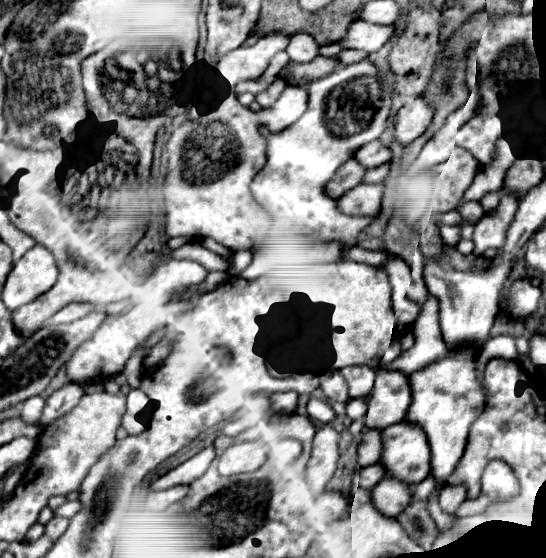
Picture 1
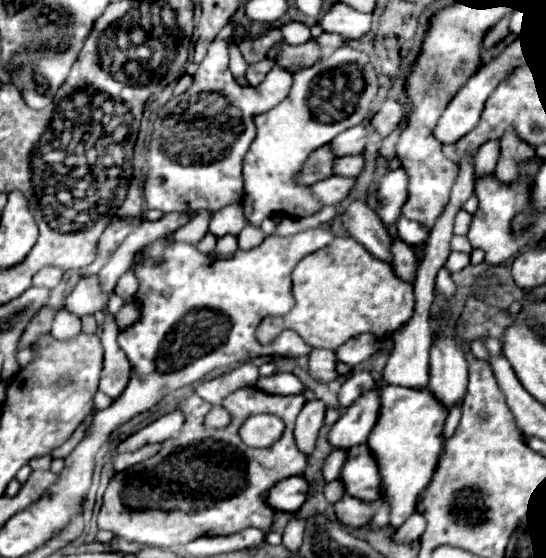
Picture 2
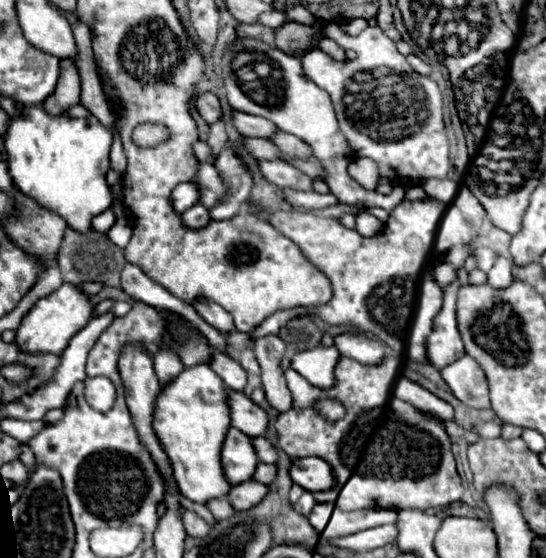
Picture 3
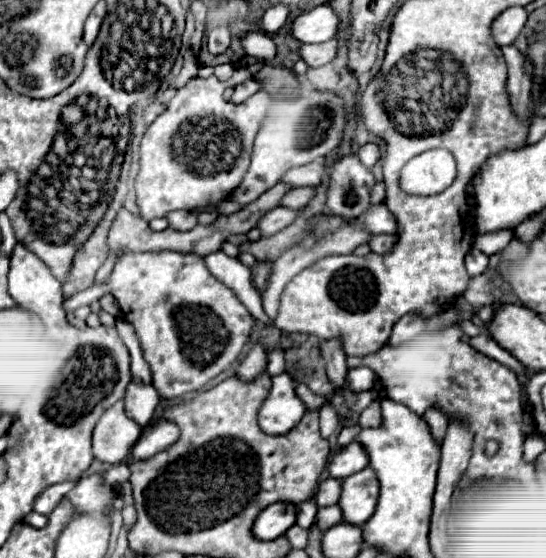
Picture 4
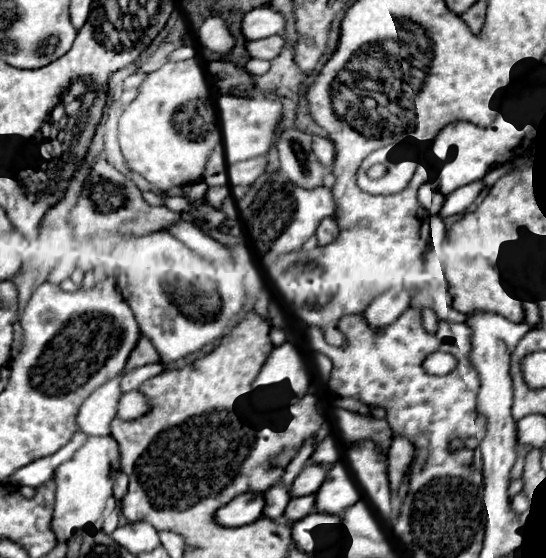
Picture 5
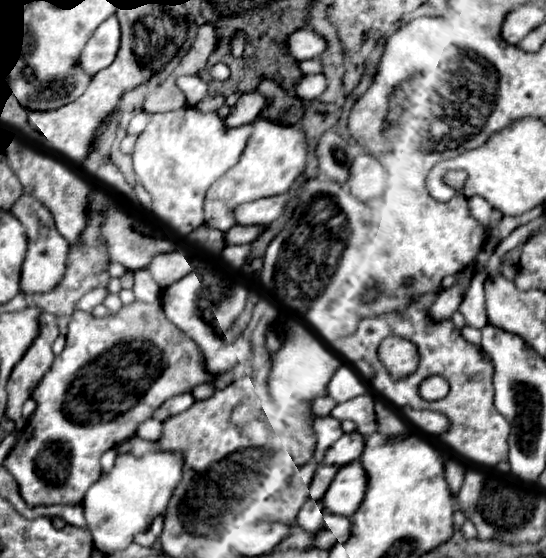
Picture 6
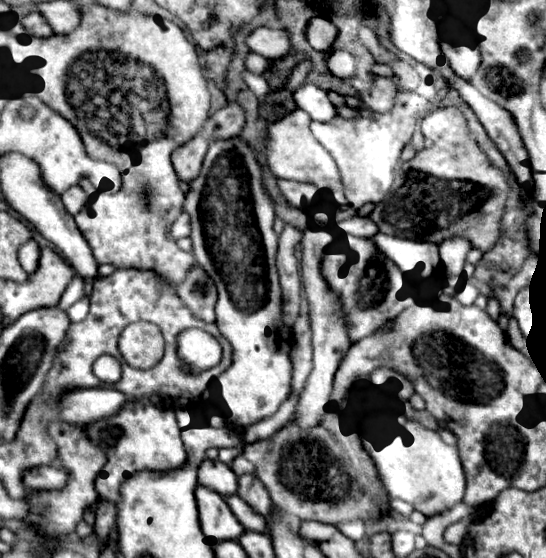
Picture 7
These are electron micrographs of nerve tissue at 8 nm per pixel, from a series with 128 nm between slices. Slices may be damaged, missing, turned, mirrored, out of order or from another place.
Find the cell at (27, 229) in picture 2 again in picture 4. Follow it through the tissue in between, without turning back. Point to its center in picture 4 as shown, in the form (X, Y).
(80, 373)

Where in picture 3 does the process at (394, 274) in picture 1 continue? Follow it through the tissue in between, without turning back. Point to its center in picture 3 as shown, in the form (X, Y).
(239, 183)

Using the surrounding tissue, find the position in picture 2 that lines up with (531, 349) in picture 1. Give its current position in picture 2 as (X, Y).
(514, 366)

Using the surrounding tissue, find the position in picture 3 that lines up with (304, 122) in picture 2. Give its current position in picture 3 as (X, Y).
(276, 97)

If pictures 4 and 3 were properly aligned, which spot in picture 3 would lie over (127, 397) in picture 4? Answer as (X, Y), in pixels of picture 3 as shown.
(454, 342)

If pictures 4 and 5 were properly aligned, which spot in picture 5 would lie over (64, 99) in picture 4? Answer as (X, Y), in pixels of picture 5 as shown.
(55, 71)

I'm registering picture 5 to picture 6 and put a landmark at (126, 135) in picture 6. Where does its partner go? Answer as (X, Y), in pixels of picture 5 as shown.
(104, 100)

